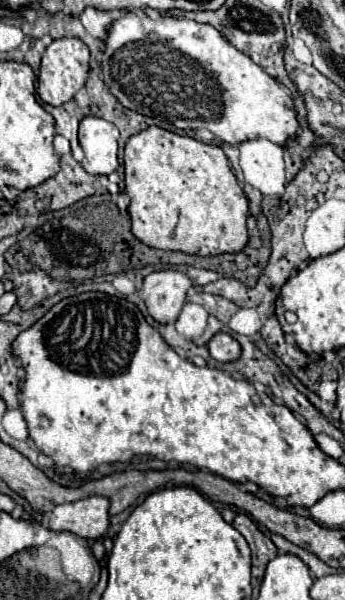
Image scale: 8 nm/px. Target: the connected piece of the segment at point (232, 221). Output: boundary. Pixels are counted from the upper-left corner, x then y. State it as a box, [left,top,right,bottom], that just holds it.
[124,126,248,256]

